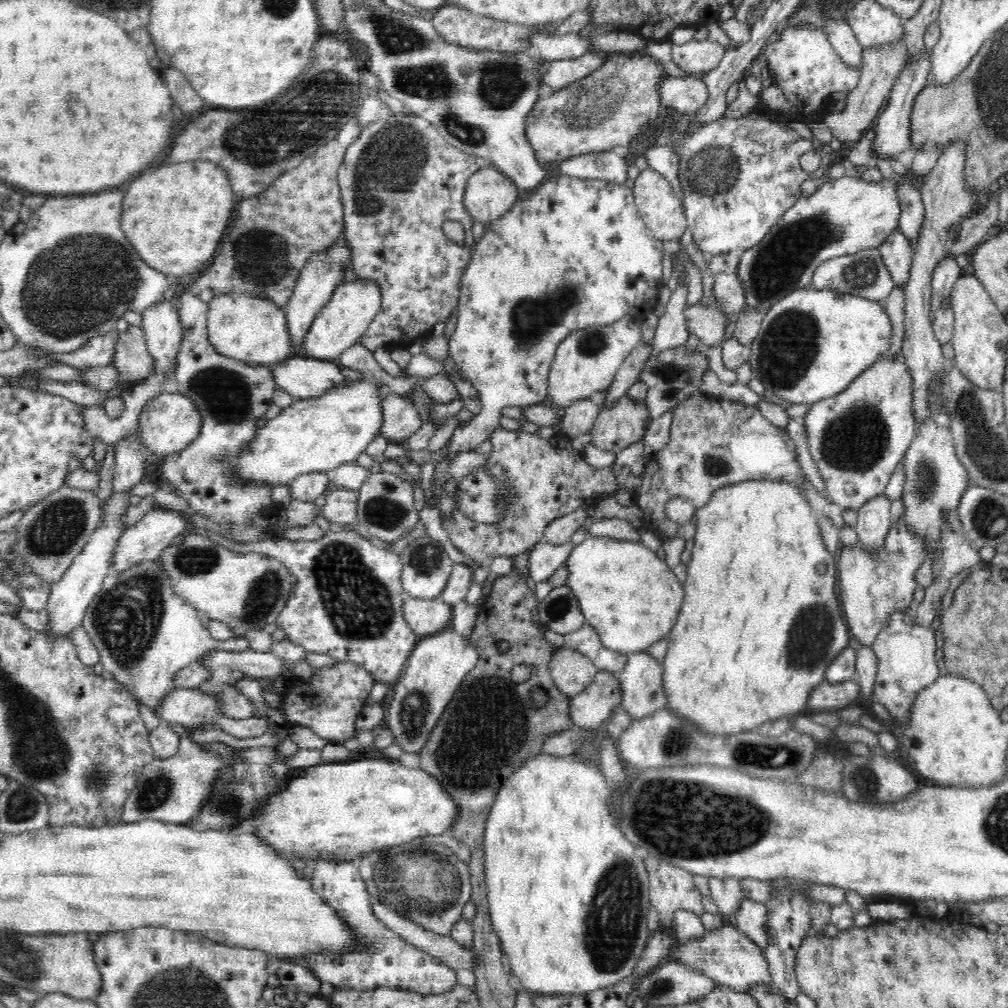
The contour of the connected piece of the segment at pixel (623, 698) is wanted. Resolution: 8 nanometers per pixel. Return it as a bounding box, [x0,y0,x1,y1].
[616,651,667,719]

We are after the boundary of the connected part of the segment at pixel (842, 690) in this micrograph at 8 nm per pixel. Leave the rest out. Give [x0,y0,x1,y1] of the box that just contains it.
[806,679,861,712]

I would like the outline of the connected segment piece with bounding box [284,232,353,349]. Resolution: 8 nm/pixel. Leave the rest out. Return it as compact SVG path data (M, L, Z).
M344 232L343 236L336 239L336 242L333 242L333 245L327 251L317 251L316 254L312 254L308 258L308 262L305 262L304 268L300 270L300 276L297 278L290 299L284 307L288 332L295 349L300 346L300 342L303 342L303 336L307 333L318 312L324 306L327 306L328 302L331 302L336 287L343 284L345 268L352 267L352 262L353 251L344 238Z

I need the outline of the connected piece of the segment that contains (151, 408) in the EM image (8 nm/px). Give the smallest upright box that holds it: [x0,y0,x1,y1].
[138,393,202,457]

